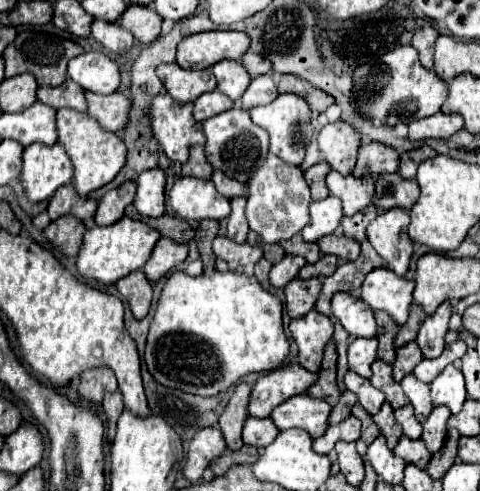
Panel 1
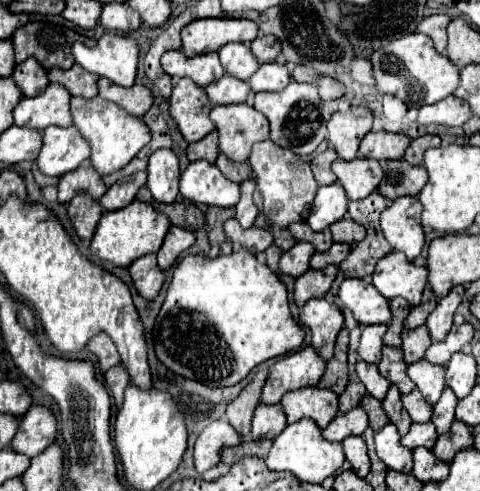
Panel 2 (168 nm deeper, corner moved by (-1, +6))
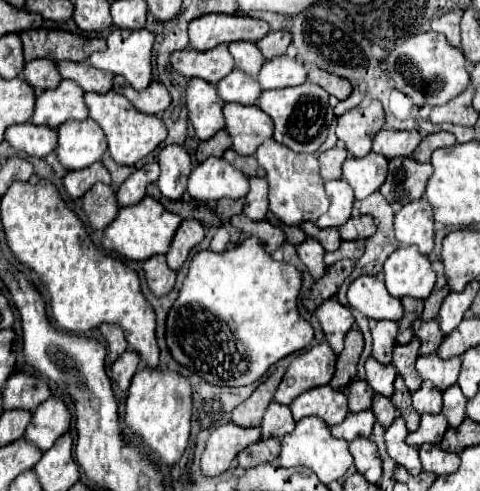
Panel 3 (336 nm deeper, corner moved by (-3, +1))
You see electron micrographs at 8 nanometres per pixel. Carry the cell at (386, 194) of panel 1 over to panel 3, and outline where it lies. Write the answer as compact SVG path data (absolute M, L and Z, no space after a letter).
M412 157L392 159L388 167L388 177L380 187L380 193L392 205L406 205L424 195L430 173L430 163L418 163Z

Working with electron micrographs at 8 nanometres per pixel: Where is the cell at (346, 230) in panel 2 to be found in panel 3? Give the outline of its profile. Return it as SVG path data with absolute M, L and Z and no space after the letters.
M354 215L350 217L340 229L340 237L344 241L358 241L358 239L368 239L370 235L376 233L376 223L368 215Z

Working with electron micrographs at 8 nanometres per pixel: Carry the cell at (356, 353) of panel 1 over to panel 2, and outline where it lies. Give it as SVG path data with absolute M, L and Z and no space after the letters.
M386 324L380 326L366 326L362 330L362 338L360 338L360 348L358 354L362 360L366 362L380 362L382 358L382 336L386 332Z

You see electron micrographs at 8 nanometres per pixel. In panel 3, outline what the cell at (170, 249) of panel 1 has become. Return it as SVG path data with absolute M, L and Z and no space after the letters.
M192 219L182 221L182 225L178 227L178 231L170 243L170 249L166 253L168 267L178 271L182 267L182 263L186 261L190 249L194 245L198 245L202 239L204 239L204 227L198 221L192 221Z

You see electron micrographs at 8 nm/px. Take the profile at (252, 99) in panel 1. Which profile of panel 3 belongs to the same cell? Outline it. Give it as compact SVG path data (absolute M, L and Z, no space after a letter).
M282 55L282 57L274 57L274 61L266 61L256 79L262 91L284 89L284 87L302 85L306 81L306 69L296 59Z

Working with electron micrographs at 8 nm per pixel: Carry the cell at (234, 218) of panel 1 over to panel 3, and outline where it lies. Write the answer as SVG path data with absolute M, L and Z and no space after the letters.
M250 177L250 191L244 203L244 215L252 221L262 221L268 211L268 185L266 179Z

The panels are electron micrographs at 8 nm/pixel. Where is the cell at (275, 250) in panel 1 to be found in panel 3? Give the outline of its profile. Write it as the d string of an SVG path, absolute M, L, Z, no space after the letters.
M280 225L282 227L282 231L284 231L284 235L286 235L286 241L290 243L290 245L300 245L304 239L306 239L306 235L300 231L300 227L288 227L288 225Z

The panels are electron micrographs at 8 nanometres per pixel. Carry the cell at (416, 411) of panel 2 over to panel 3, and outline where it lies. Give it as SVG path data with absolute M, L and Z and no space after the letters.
M424 381L422 387L412 393L412 407L420 415L438 415L442 411L442 393L430 381Z

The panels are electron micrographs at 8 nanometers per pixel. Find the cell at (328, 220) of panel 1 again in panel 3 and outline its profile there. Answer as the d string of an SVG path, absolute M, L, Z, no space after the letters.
M344 179L326 181L326 195L330 199L330 207L322 217L318 217L316 227L326 229L326 227L344 225L350 219L350 211L352 211L352 203L354 203L354 193L352 193L350 185Z

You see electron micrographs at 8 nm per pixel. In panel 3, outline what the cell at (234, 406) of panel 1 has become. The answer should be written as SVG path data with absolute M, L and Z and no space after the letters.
M276 367L276 371L264 383L260 383L258 389L244 403L240 403L232 411L232 421L242 427L258 427L268 403L272 401L278 383L282 381L282 375L284 375L284 367Z

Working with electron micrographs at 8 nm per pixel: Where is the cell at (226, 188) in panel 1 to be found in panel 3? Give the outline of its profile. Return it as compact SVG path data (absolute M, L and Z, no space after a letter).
M224 153L224 159L230 163L230 165L234 165L234 167L238 167L242 173L246 173L246 177L252 177L252 175L256 175L256 169L258 169L258 163L256 163L256 159L254 157L240 157L240 155L236 155L236 153Z

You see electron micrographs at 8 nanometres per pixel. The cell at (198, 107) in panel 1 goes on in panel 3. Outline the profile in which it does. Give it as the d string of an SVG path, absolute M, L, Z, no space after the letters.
M234 69L230 75L226 75L216 85L216 89L224 103L240 103L240 105L254 105L262 93L258 81L238 69Z

